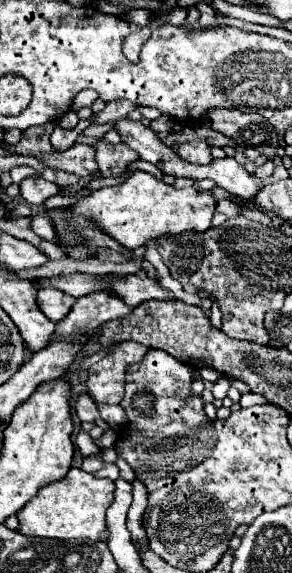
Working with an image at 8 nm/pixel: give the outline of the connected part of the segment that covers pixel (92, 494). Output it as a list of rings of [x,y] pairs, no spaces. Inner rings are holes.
[[[72,468],[66,480],[58,484],[48,484],[26,504],[16,516],[20,520],[20,532],[26,536],[56,538],[56,540],[100,540],[100,534],[106,530],[106,508],[114,502],[114,482],[108,478],[96,478],[82,468]]]

